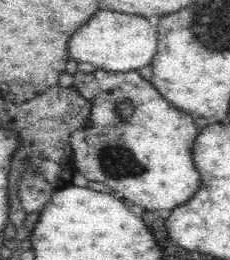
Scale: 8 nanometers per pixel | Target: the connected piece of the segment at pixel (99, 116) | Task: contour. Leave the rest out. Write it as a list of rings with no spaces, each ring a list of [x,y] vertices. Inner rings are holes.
[[[96,68],[92,73],[77,71],[73,74],[73,86],[92,105],[90,118],[93,121],[87,129],[77,129],[71,133],[69,142],[73,149],[72,163],[79,174],[83,174],[91,182],[102,182],[115,192],[119,192],[125,200],[131,200],[145,210],[173,210],[187,202],[197,188],[201,186],[199,172],[193,164],[193,142],[199,134],[195,122],[189,114],[173,108],[165,97],[146,80],[138,71],[111,72]],[[121,100],[128,100],[132,104],[132,113],[123,119],[117,115],[115,106]]]

